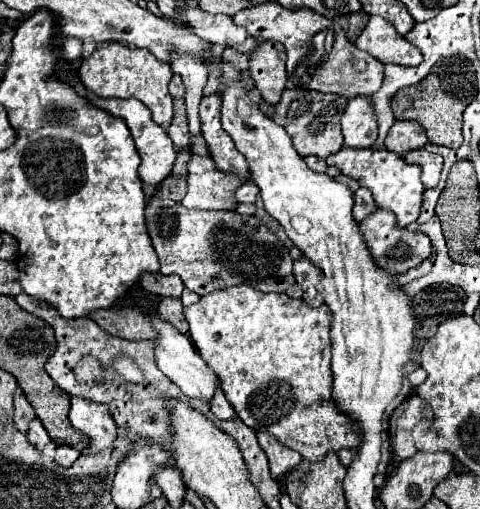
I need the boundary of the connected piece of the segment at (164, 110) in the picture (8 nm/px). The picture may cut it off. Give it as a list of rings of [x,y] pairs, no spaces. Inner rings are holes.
[[[110,42],[104,48],[96,48],[80,64],[80,80],[100,98],[138,98],[150,112],[152,120],[162,128],[170,126],[172,120],[172,96],[168,94],[168,82],[172,78],[172,68],[168,62],[160,62],[148,50],[128,48],[120,42]]]

